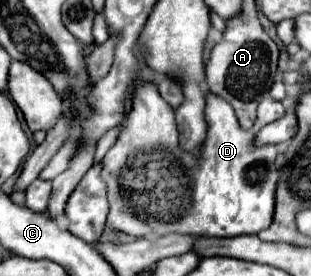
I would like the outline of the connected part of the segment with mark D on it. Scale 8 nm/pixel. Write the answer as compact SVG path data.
M140 83L134 99L132 99L132 111L126 117L126 125L116 141L116 145L106 153L104 157L104 171L102 179L108 185L108 201L110 201L110 213L106 225L112 229L124 231L124 221L120 219L120 213L132 213L132 223L136 221L136 231L130 231L132 235L142 235L146 229L142 225L152 223L152 231L156 235L168 235L168 233L190 233L196 237L238 237L238 235L258 235L262 229L266 229L272 223L274 215L274 191L278 183L278 169L274 165L276 161L276 147L254 147L254 135L258 129L262 129L266 123L276 121L286 113L286 107L282 101L274 101L272 97L264 97L258 105L258 117L252 129L244 131L240 129L234 109L224 99L216 97L214 93L208 93L206 99L206 119L208 119L208 139L204 147L204 159L194 159L190 153L182 153L178 143L178 129L174 121L174 109L160 97L154 83Z

